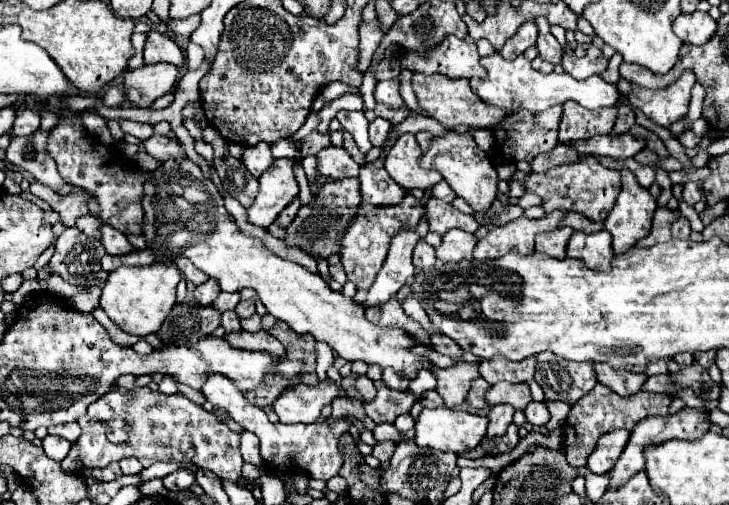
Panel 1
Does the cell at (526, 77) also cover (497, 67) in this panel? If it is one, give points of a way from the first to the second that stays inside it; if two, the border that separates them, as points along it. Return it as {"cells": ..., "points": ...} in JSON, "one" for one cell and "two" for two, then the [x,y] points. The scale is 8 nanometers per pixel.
{"cells":"one","points":[[512,69]]}

